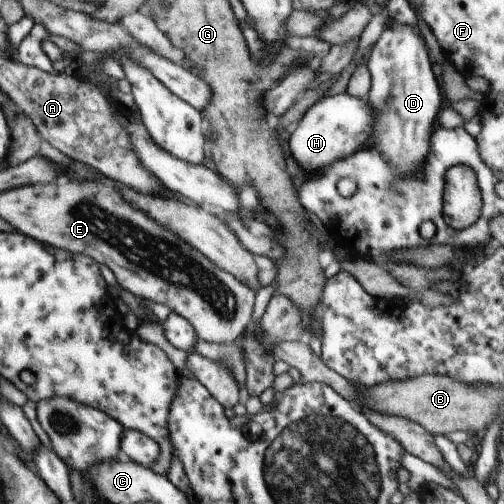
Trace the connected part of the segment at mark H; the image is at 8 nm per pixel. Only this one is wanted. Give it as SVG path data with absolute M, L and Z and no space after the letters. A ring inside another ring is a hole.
M341 93L319 99L310 107L290 136L289 148L305 172L319 171L348 159L368 144L371 132L370 105L360 98Z

